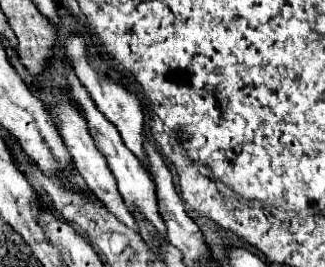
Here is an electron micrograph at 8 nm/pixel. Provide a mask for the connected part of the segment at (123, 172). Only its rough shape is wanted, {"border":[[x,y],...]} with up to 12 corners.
{"border":[[67,73],[89,133],[105,155],[125,205],[165,241],[149,171],[123,145],[75,73]]}

